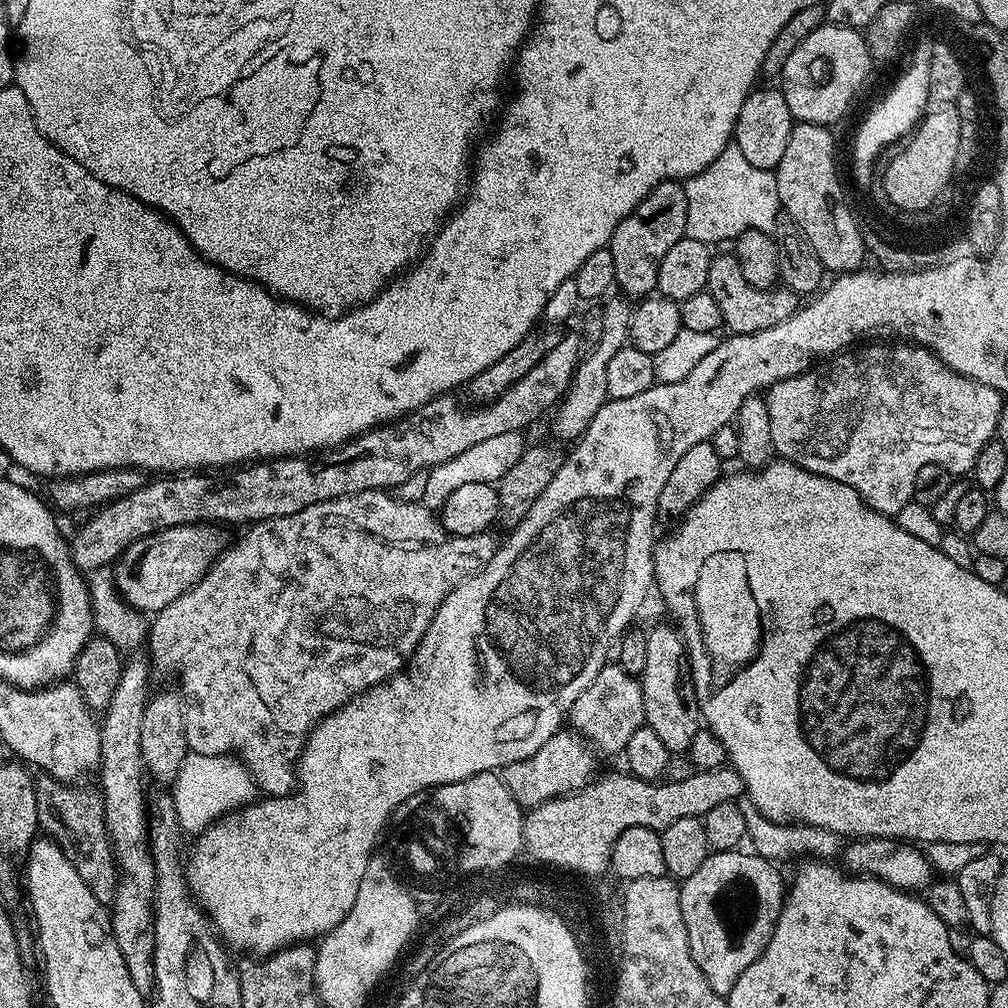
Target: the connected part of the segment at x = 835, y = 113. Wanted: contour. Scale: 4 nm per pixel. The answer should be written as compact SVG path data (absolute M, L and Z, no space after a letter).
M825 22L800 43L790 58L786 58L782 73L786 106L790 106L797 121L835 125L835 120L851 106L856 91L863 86L872 67L874 61L868 53L867 39L857 29Z

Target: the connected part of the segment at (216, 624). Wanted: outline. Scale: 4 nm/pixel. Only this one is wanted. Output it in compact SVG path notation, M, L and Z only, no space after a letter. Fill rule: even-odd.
M384 490L356 492L353 496L318 502L314 506L306 506L306 510L298 510L298 514L259 521L245 532L248 533L237 544L235 541L224 549L224 553L213 562L211 570L190 591L170 602L170 606L161 612L155 613L148 630L146 652L153 669L180 672L178 691L186 705L184 721L189 749L198 756L235 754L248 767L261 793L288 796L297 787L296 765L308 743L312 727L325 716L344 707L355 696L367 692L376 684L383 684L397 672L405 671L438 606L463 580L473 576L482 567L482 561L496 551L498 544L497 541L484 540L488 538L483 535L447 535L437 517L421 503L405 503Z

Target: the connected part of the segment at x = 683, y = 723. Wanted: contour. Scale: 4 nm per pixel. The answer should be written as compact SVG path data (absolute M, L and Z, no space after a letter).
M675 627L656 628L647 633L646 666L638 678L642 690L644 722L647 728L654 730L670 754L684 754L694 742L694 734L702 731L700 703L696 700L696 685L692 682L692 673L688 656L684 653L686 641Z

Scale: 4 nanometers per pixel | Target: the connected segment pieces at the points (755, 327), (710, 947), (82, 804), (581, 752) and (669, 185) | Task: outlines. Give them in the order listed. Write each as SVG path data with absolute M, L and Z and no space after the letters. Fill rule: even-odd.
M713 255L710 262L707 292L712 295L714 302L722 309L724 328L729 333L761 332L772 328L778 322L794 315L798 309L798 297L795 292L780 286L775 290L765 290L750 286L740 269L740 263L731 255ZM777 291L777 292L776 292Z
M748 850L709 851L706 862L698 871L690 874L680 884L682 918L686 918L686 934L690 938L690 954L698 962L698 970L706 974L706 982L719 996L727 997L728 991L742 978L742 974L766 950L774 930L778 926L780 911L784 909L786 880L780 877L775 863L768 858Z
M44 778L44 781L41 779L36 786L37 803L42 805L45 809L52 808L53 814L56 815L58 819L60 819L61 826L64 827L65 830L68 831L69 834L72 835L73 838L76 839L78 843L96 844L96 848L90 849L89 852L85 854L84 861L82 862L79 861L78 867L80 870L80 876L88 884L88 889L91 890L91 892L93 892L97 896L97 898L100 899L101 902L111 902L111 900L113 900L114 897L116 896L116 885L118 883L118 868L117 868L118 865L116 863L116 859L114 858L114 854L112 853L112 845L109 844L108 842L108 831L106 830L106 822L104 821L104 798L99 791L91 792L91 790L88 788L76 788L76 787L80 787L80 786L73 786L72 784L62 784L60 783L59 780L53 778Z
M561 730L542 742L542 746L534 750L530 758L522 758L506 765L502 770L502 779L521 809L537 808L542 802L577 792L589 783L597 771L595 758L593 749L575 731Z
M661 180L630 215L622 218L614 230L610 247L614 254L615 287L625 297L643 298L656 288L658 270L666 250L670 250L674 242L685 239L687 209L684 184L679 180Z

